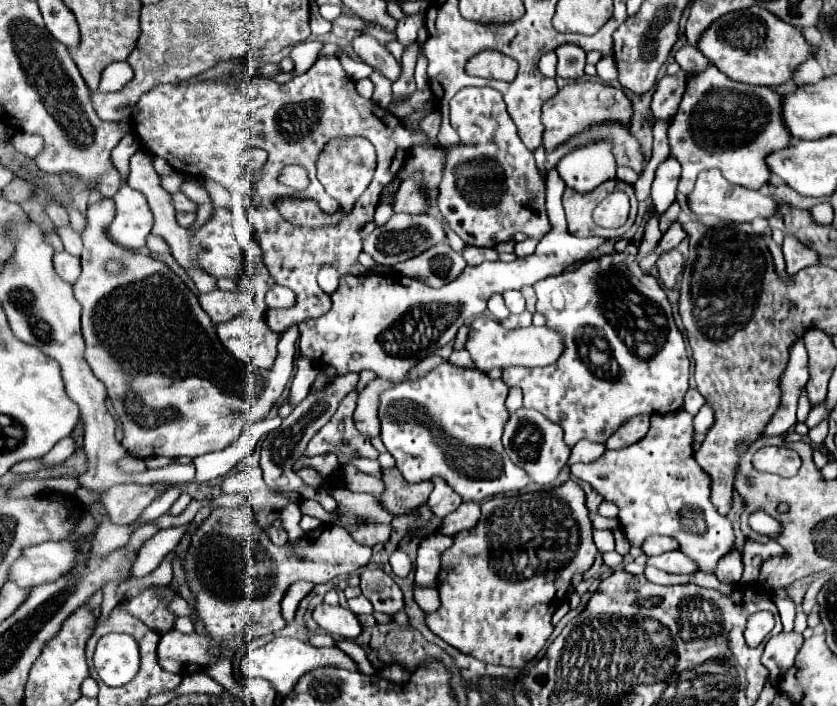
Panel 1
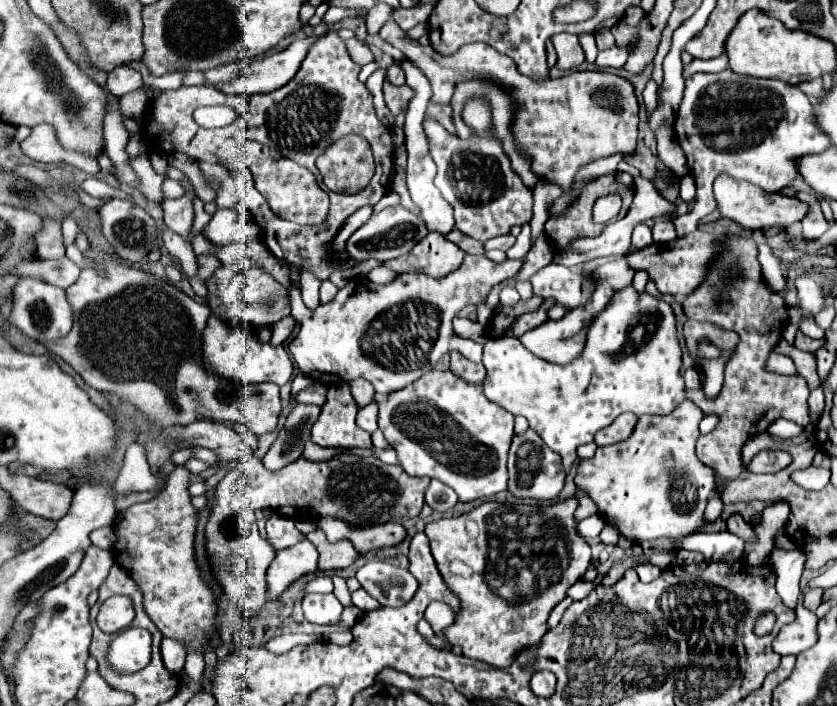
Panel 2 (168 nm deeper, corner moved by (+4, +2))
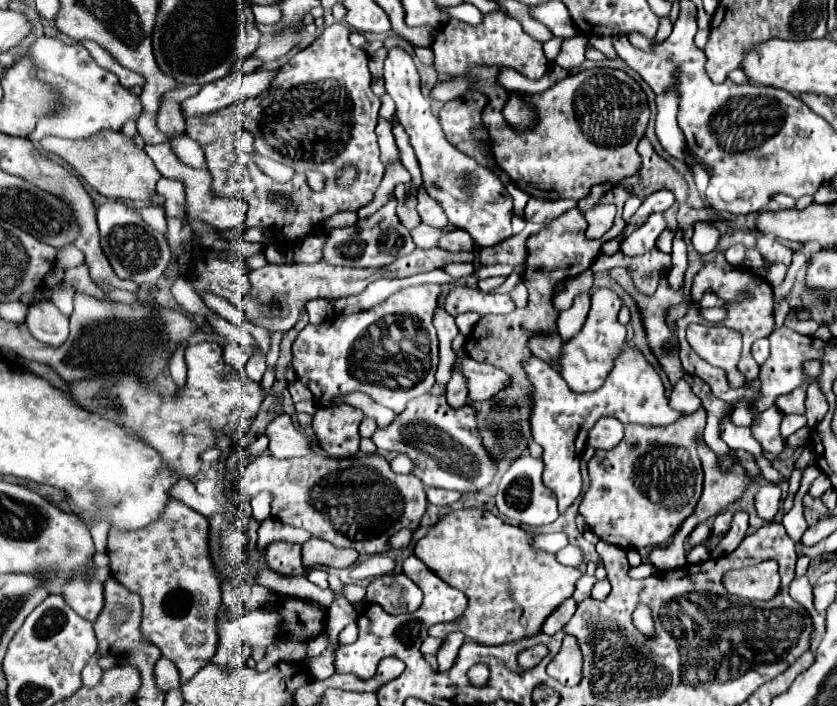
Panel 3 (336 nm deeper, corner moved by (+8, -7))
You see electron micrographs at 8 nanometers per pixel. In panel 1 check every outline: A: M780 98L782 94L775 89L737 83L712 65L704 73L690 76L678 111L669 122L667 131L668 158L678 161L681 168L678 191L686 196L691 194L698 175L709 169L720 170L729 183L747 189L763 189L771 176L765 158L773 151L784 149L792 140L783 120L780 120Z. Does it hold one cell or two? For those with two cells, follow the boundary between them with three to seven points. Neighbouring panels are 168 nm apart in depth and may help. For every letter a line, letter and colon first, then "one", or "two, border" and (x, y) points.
A: one

